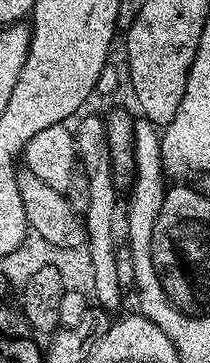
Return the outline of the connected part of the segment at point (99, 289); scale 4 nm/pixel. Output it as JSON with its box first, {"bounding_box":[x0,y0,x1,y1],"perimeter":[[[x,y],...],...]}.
{"bounding_box":[73,115,124,313],"perimeter":[[[83,115],[77,121],[78,125],[73,125],[74,145],[78,151],[78,164],[81,171],[86,172],[89,181],[89,203],[88,210],[84,214],[84,223],[86,225],[86,244],[88,245],[88,268],[92,273],[92,288],[94,284],[94,296],[98,299],[98,304],[108,311],[117,313],[118,307],[122,304],[122,288],[124,282],[118,277],[119,253],[114,253],[114,207],[118,204],[119,189],[114,186],[114,175],[112,174],[112,158],[108,154],[108,134],[106,133],[105,119],[100,115]]]}

